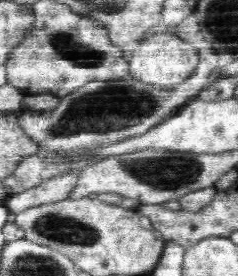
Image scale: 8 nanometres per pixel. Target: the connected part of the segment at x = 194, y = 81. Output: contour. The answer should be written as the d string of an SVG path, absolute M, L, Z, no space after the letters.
M201 48L198 53L200 63L195 72L175 88L161 89L131 78L109 80L109 82L91 81L60 99L57 108L53 110L39 113L23 111L20 115L21 126L40 146L57 151L73 149L76 146L93 146L93 144L106 146L143 134L163 118L175 113L191 99L191 96L196 98L205 86L209 86L209 74L219 64L219 52L213 48Z

